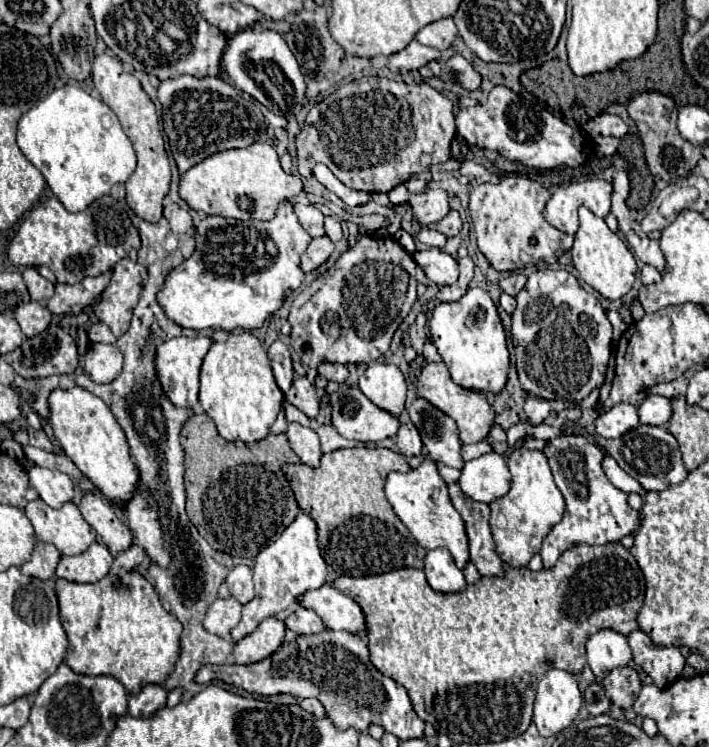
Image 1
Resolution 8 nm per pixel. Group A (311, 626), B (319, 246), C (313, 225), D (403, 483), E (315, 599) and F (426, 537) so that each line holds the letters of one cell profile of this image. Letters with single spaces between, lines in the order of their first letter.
A
B
C
D F
E

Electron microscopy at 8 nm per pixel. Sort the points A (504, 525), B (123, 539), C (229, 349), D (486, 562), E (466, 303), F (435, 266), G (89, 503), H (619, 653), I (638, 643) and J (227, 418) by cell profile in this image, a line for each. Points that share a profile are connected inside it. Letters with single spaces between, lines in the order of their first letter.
A
B G
C J
D
E
F
H
I

